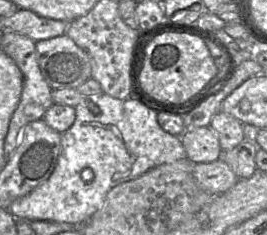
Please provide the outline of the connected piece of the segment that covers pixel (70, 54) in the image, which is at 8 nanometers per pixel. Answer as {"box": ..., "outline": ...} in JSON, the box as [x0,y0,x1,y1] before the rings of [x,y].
{"box":[35,34,91,90],"outline":[[[66,34],[35,43],[40,71],[52,90],[76,88],[91,78],[88,54]]]}

